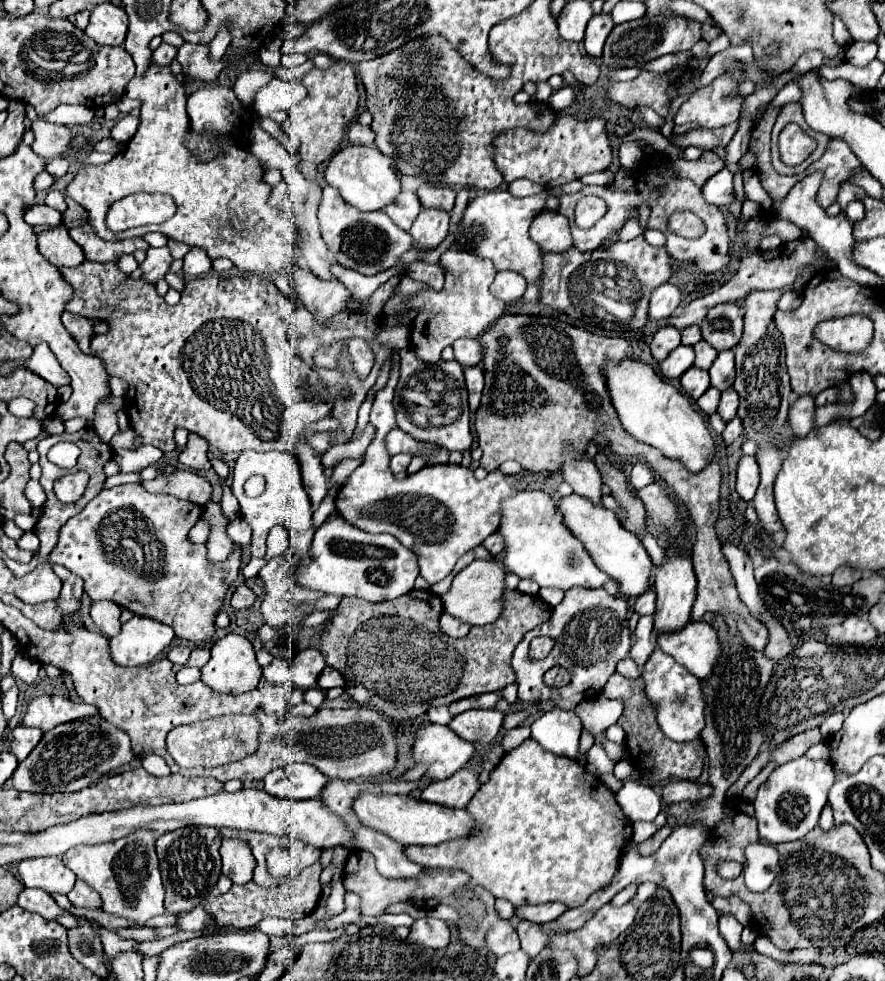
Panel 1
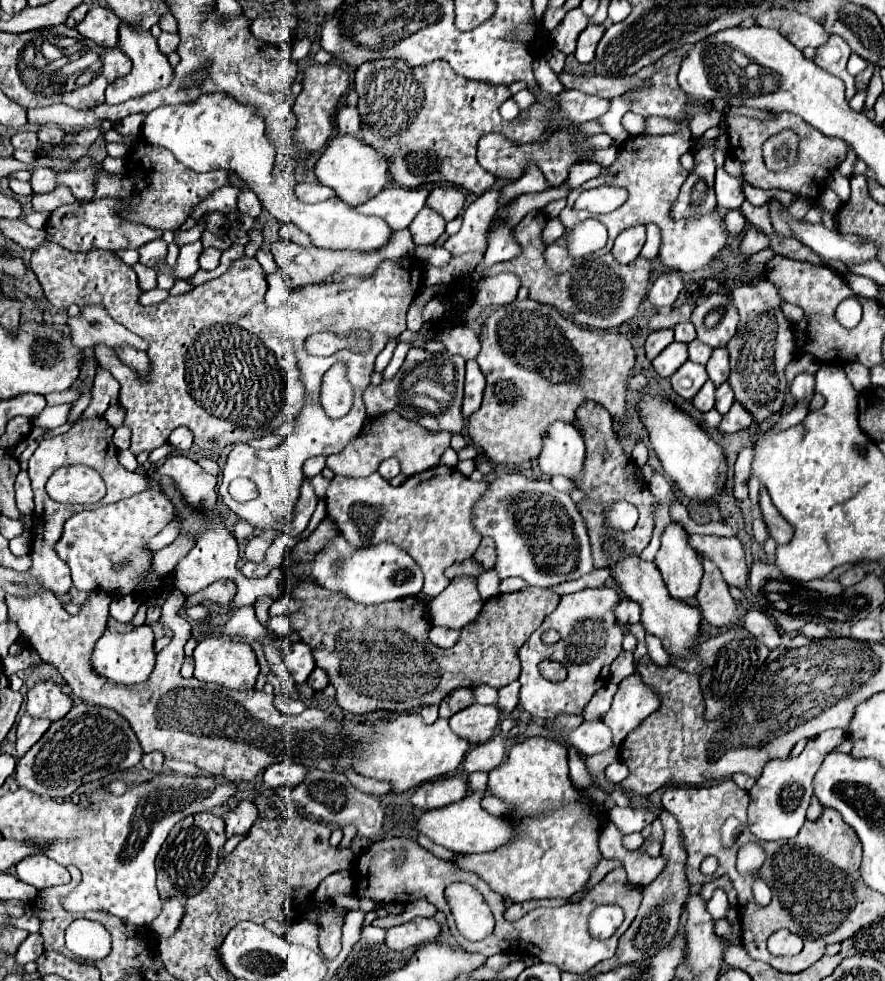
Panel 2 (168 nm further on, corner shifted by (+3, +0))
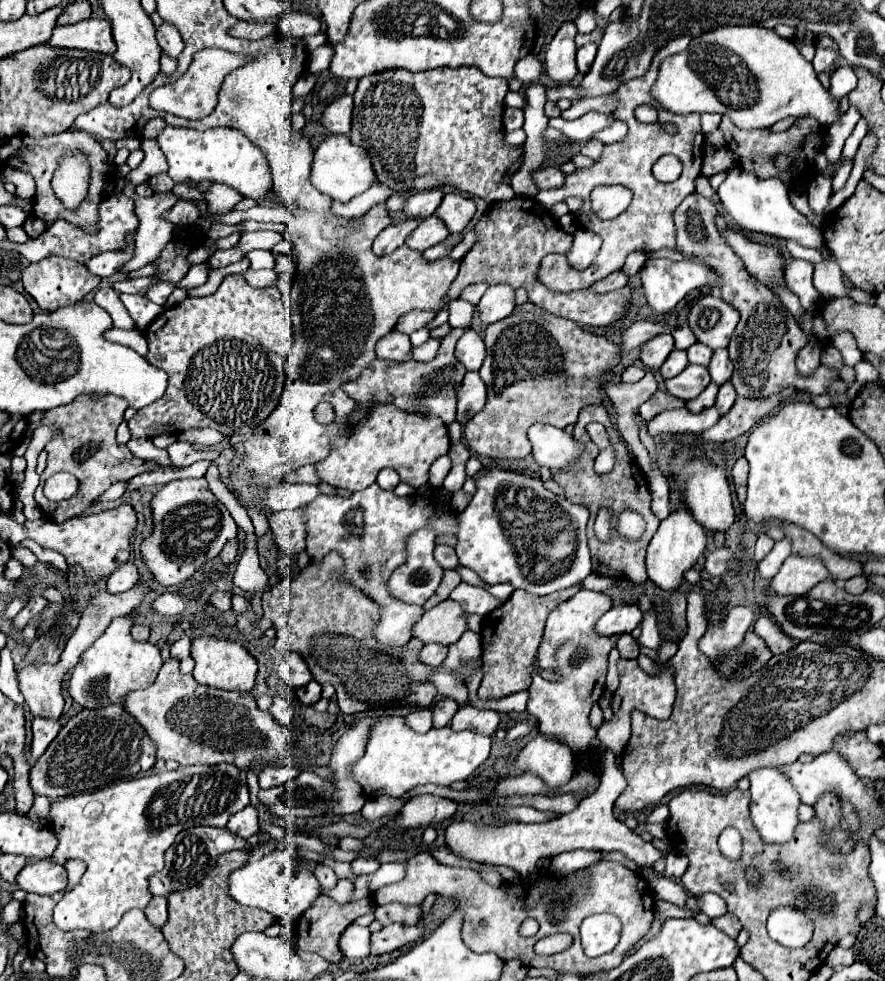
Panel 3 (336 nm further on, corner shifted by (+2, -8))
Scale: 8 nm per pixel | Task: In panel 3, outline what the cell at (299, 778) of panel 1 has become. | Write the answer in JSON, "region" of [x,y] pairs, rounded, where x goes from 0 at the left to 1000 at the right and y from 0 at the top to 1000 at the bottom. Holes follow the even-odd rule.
{"region":[[[304,779],[304,781],[297,781],[293,787],[293,801],[308,803],[308,801],[322,799],[333,789],[336,789],[336,783],[329,779]]]}

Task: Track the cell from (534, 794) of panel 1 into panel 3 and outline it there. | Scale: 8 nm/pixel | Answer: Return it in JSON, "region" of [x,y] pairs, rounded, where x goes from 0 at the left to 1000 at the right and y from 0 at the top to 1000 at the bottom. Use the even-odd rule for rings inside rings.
{"region":[[[607,748],[586,767],[584,783],[611,791],[623,803],[632,803],[647,791],[647,767],[641,758]]]}

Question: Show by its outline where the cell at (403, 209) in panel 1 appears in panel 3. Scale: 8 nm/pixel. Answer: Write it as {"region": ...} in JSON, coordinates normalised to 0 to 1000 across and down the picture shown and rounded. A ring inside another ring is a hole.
{"region":[[[496,192],[480,194],[480,196],[469,196],[460,204],[455,220],[460,220],[460,222],[482,222],[494,214],[494,210],[498,208],[501,200],[503,198]]]}

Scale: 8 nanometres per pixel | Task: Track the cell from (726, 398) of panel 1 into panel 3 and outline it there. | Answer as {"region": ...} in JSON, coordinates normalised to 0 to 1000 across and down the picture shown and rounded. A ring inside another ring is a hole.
{"region":[[[821,387],[819,391],[812,393],[812,402],[810,402],[810,410],[808,410],[808,416],[812,418],[812,422],[821,422],[831,410],[833,402],[831,402],[831,396],[826,391],[826,387]]]}

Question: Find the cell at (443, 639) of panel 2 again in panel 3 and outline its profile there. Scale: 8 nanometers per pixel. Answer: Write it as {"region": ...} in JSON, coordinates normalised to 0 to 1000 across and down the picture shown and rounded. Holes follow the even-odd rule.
{"region":[[[480,656],[473,665],[473,673],[487,681],[498,679],[503,669],[505,669],[505,659],[498,659],[498,656]]]}

